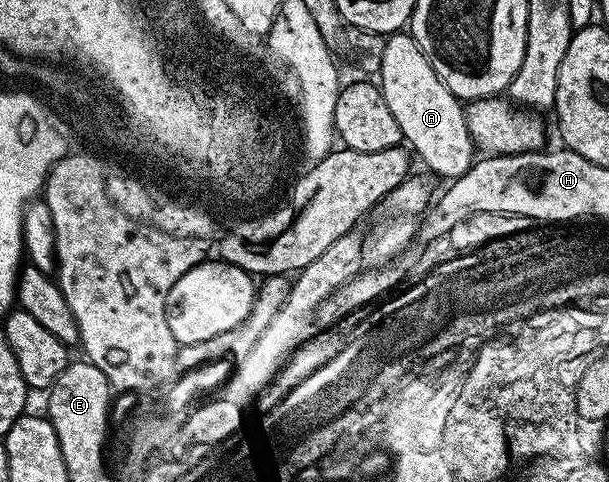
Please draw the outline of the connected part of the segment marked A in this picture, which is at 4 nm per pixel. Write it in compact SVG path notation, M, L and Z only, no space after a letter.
M399 32L389 35L384 44L384 60L380 71L380 89L392 116L396 116L396 124L400 124L402 137L408 143L409 149L422 157L422 162L434 174L439 174L445 180L459 178L465 170L470 169L476 158L476 147L470 137L467 111L463 103L436 76L432 64L424 56L424 52L416 44L416 40L409 33Z

